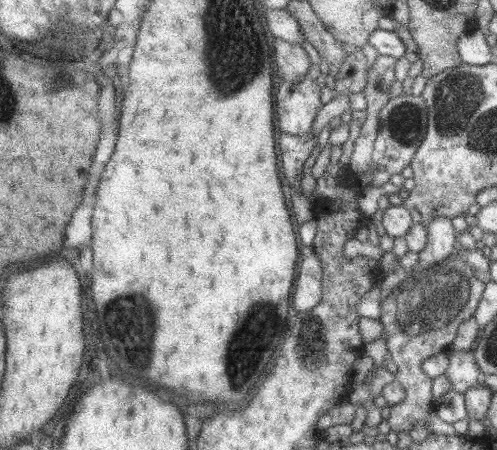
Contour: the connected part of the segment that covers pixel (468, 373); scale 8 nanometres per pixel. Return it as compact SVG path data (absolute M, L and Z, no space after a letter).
M451 351L444 372L451 381L452 389L464 393L468 388L480 384L481 372L472 351Z

